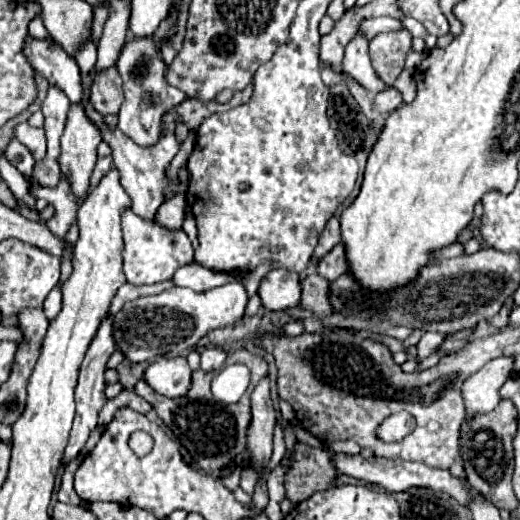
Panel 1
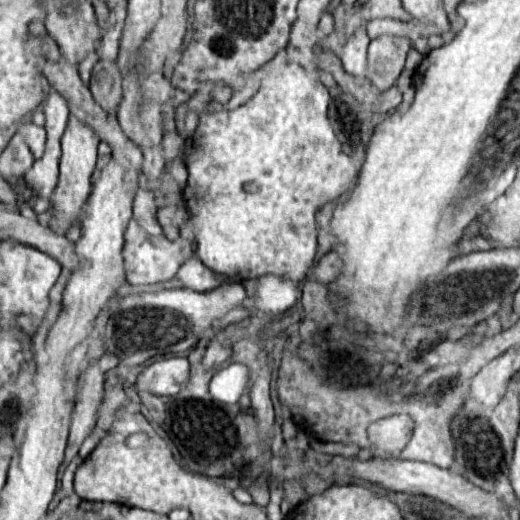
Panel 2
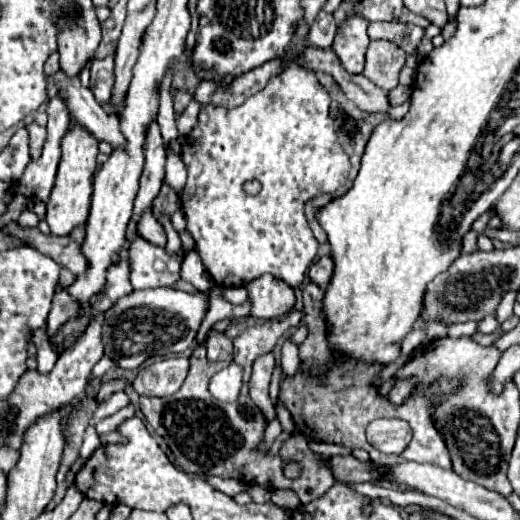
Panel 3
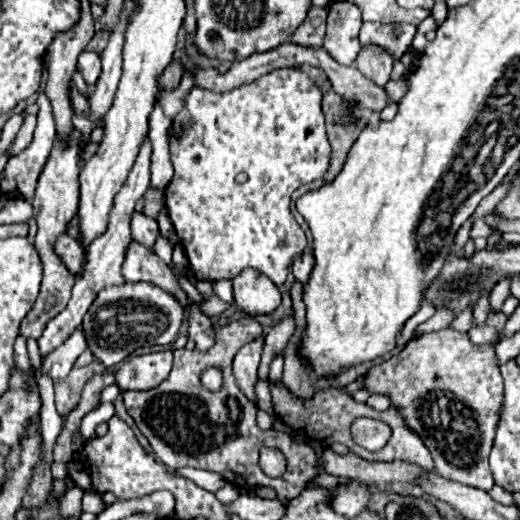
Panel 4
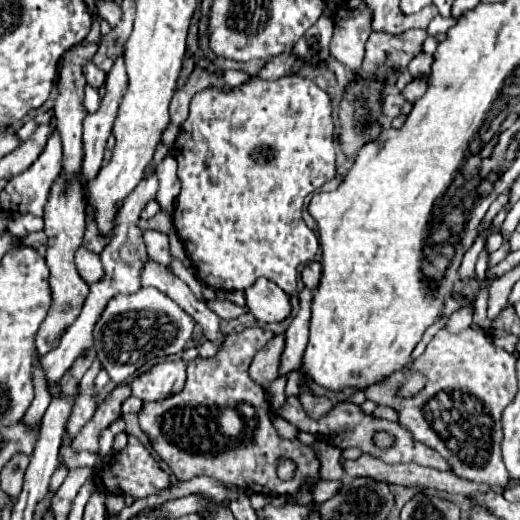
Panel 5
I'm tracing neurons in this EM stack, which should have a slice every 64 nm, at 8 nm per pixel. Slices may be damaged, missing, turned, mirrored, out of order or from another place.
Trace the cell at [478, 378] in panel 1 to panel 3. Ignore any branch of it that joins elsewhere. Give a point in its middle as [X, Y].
[516, 357]

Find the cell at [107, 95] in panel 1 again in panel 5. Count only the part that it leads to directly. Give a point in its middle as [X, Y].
[94, 76]

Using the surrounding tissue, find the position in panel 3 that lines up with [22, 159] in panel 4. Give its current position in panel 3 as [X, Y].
[33, 170]

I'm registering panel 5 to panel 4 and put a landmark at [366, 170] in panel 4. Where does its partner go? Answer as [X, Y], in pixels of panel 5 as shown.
[377, 175]

